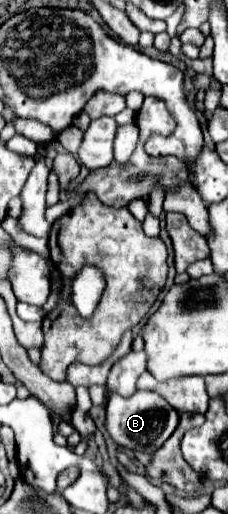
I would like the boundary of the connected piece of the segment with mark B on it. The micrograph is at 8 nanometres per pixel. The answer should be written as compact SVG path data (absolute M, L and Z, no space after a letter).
M136 391L132 397L120 397L118 393L112 393L108 403L106 403L106 419L104 427L110 433L110 437L116 441L118 447L126 451L142 451L142 453L156 453L164 441L174 433L178 425L180 413L164 401L158 393L152 391Z

